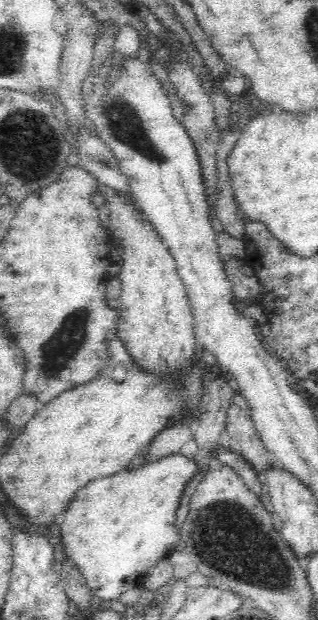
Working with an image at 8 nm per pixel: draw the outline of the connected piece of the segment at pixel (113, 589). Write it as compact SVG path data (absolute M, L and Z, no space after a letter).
M180 452L150 459L140 468L124 468L118 474L94 479L76 492L76 498L72 500L62 522L60 540L64 556L68 555L80 567L96 601L107 603L118 599L122 592L130 588L142 586L158 560L172 554L181 538L181 530L176 528L176 510L186 484L198 473L199 462L182 456Z

